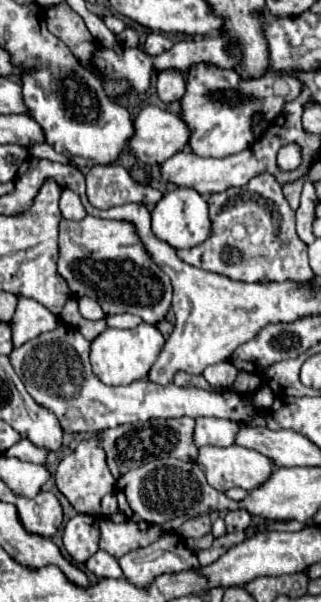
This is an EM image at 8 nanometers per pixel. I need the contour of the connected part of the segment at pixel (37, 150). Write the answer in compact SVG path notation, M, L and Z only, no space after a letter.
M40 143L40 145L34 145L28 149L32 157L38 157L38 159L48 159L48 161L56 161L56 163L62 163L62 165L68 165L70 159L62 153L56 153L48 143Z

